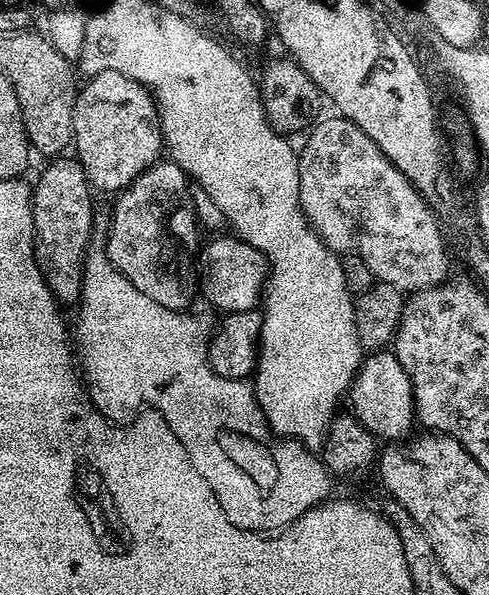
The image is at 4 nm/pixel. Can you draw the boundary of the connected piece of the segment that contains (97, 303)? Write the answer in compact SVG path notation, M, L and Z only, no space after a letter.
M98 233L91 234L89 246L86 248L86 264L82 270L82 298L78 300L76 310L78 310L76 355L80 360L80 371L84 376L90 400L98 408L99 413L111 423L122 425L133 420L143 409L160 412L164 421L168 421L168 425L176 433L176 437L180 437L180 441L186 449L186 455L190 458L190 463L196 469L196 473L200 473L200 477L204 477L212 491L216 493L216 499L220 501L220 509L224 509L224 513L228 517L228 521L232 521L232 525L245 531L278 533L297 523L301 515L308 513L313 507L317 507L329 496L326 494L330 491L331 472L327 470L319 456L318 459L314 456L317 454L308 453L307 448L303 447L301 443L291 441L286 437L279 438L271 431L270 423L258 403L257 396L254 395L253 382L245 379L229 379L213 371L209 361L209 347L212 338L212 327L210 329L209 321L197 319L194 315L186 315L190 313L185 310L173 311L164 305L156 305L156 301L152 301L152 297L140 293L140 289L136 289L136 285L132 285L132 281L128 281L128 277L124 277L124 273L120 273L114 268L112 261L106 255L103 236L101 234L98 236Z

